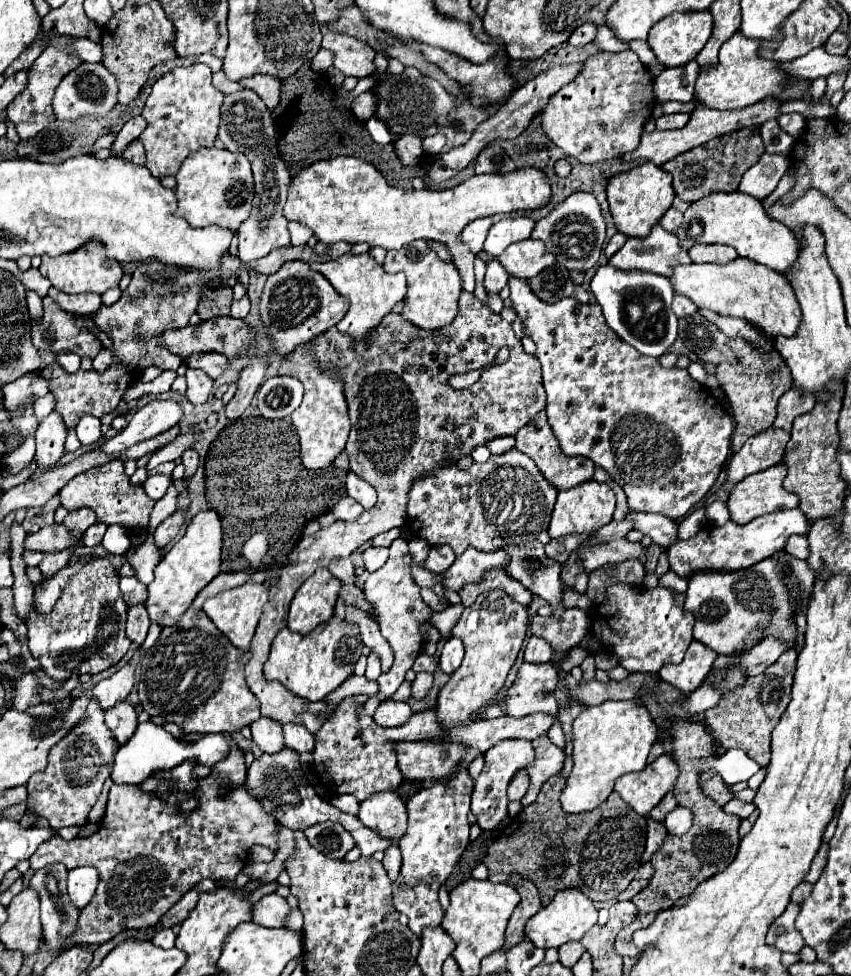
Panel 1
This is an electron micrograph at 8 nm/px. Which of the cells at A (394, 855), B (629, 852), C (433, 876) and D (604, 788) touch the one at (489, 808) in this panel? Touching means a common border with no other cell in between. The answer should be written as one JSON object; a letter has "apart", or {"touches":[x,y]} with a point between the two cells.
{"A":"apart","B":{"touches":[503,824]},"C":{"touches":[471,795]},"D":"apart"}

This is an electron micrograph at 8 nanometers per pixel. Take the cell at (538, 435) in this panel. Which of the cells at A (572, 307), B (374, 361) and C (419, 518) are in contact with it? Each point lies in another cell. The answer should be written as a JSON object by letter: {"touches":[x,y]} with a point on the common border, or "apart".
{"A":{"touches":[560,445]},"B":{"touches":[528,421]},"C":{"touches":[534,462]}}

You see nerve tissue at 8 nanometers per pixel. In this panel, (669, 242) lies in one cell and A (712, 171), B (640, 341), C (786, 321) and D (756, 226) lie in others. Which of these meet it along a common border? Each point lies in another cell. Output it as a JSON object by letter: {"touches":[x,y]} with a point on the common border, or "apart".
{"A":"apart","B":{"touches":[639,269]},"C":{"touches":[679,264]},"D":{"touches":[679,244]}}

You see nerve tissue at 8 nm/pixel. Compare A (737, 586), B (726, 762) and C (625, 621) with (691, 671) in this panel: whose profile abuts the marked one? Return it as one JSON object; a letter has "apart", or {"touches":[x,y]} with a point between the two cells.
{"A":{"touches":[706,646]},"B":"apart","C":{"touches":[679,662]}}

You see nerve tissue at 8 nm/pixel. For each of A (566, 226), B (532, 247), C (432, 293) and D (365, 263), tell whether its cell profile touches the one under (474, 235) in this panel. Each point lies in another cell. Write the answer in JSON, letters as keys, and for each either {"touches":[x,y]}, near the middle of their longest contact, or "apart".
{"A":"apart","B":"apart","C":"apart","D":"apart"}

